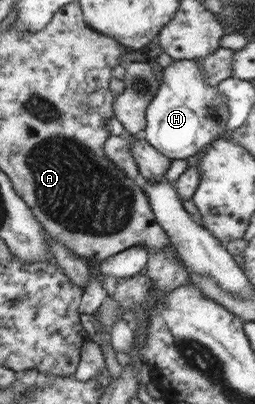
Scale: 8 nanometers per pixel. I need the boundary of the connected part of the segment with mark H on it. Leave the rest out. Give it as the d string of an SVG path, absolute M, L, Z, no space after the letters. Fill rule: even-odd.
M199 59L172 61L162 69L162 79L147 106L147 128L142 130L141 136L170 160L192 161L210 142L225 137L225 120L229 119L225 98L216 85L203 82Z

